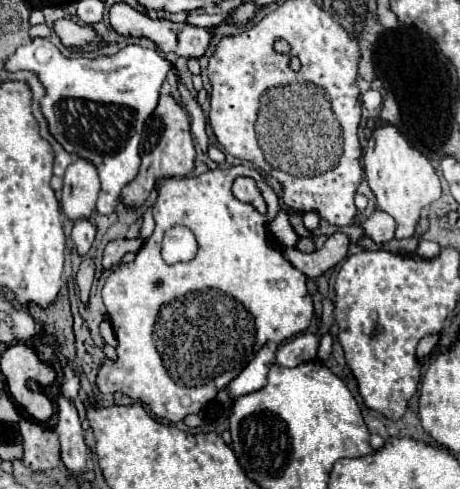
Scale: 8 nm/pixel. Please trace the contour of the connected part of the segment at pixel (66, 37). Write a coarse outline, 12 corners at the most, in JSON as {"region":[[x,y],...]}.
{"region":[[56,19],[54,33],[70,51],[108,45],[92,25]]}

